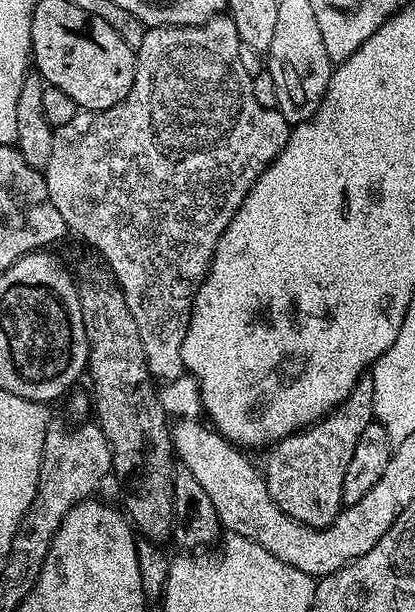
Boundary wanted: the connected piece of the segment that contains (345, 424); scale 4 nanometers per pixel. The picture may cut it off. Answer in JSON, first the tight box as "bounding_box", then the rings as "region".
{"bounding_box":[265,375,374,529],"region":[[[364,375],[345,400],[320,421],[274,442],[265,469],[267,490],[273,503],[289,507],[292,517],[315,529],[331,525],[344,508],[341,483],[345,483],[345,471],[349,468],[349,459],[353,459],[353,447],[357,447],[361,431],[373,424],[374,416],[373,379]]]}

